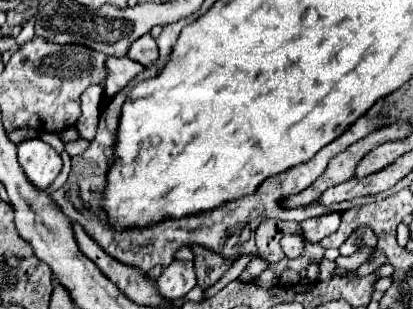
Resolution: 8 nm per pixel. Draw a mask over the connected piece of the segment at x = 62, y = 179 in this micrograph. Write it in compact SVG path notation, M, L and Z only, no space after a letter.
M62 152L61 158L63 161L62 172L60 172L60 176L56 178L56 182L52 184L52 188L46 188L46 192L48 192L48 194L50 194L50 192L54 192L54 190L58 190L58 188L62 188L62 186L64 186L68 180L71 170L71 156L68 156L67 152Z

